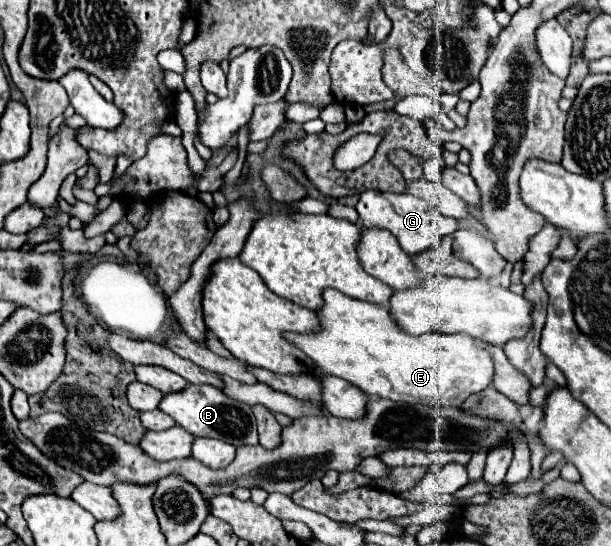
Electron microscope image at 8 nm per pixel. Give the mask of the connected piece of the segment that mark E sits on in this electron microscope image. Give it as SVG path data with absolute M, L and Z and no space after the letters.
M334 288L324 290L324 304L316 310L318 330L310 334L288 332L284 338L304 350L308 358L316 362L316 366L324 374L334 374L354 384L368 396L388 398L394 402L410 402L410 404L426 404L426 406L459 407L470 394L484 390L492 380L492 358L484 352L474 338L464 334L438 334L428 332L420 336L412 336L396 328L390 320L388 310L384 306L376 306L370 302L360 302L350 298Z

